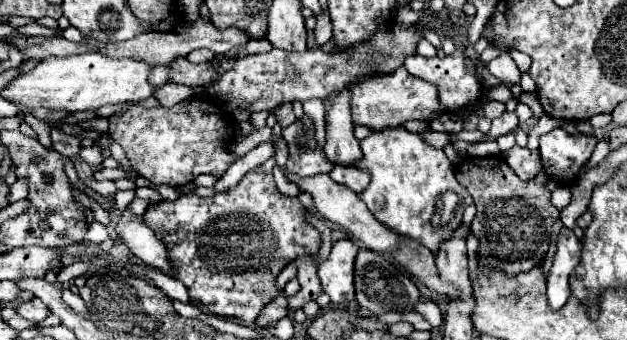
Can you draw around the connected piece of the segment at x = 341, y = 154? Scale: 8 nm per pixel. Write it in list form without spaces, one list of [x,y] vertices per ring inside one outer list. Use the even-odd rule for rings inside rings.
[[[340,91],[324,101],[326,145],[324,153],[332,163],[352,165],[362,157],[350,115],[350,91]]]

